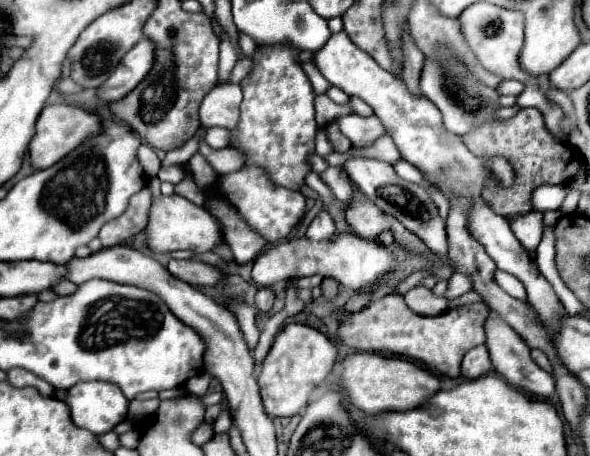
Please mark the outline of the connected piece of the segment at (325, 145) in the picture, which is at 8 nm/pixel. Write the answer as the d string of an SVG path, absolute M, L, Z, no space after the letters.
M319 131L319 133L317 133L317 155L325 157L325 155L329 155L329 153L333 153L333 151L335 151L335 149L333 149L333 143L329 141L327 133L325 133L325 131Z

